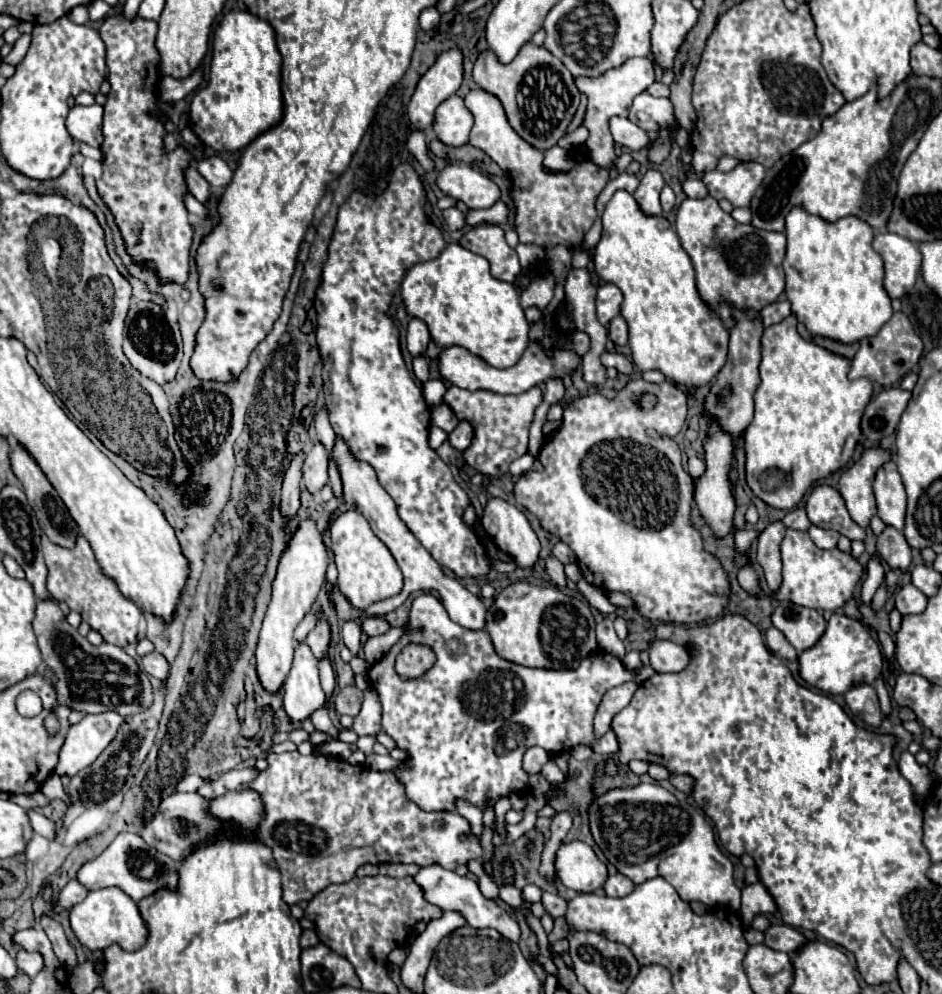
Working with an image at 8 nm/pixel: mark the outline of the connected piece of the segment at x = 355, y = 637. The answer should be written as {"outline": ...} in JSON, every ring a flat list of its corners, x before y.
{"outline":[[346,621,344,623,344,627,350,627,350,629,344,629,342,631,342,637,344,637,344,643,348,645,348,649,356,655,358,651,360,651,360,623,356,623,356,621]]}

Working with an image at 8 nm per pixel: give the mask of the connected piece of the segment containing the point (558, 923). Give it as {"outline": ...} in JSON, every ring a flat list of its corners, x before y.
{"outline":[[562,917,554,919,554,931,548,935,550,943,554,943,554,941,558,941,558,939,564,939,566,935,568,935,568,925,566,925,566,921,564,921]]}

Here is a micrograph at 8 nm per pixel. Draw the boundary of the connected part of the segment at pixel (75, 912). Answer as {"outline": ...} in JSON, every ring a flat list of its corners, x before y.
{"outline":[[104,887,98,891,90,891,82,903,72,907,70,927,76,939,92,951,104,951,112,943,118,943,126,951,136,951,144,945,148,935,148,929,144,927,136,903,118,887]]}

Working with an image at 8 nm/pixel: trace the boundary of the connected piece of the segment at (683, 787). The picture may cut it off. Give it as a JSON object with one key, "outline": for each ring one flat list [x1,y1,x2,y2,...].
{"outline":[[672,775,672,777,670,777,670,783,672,783,676,789,680,789,680,791,684,791,684,793,690,793,692,777,688,777,688,775]]}

